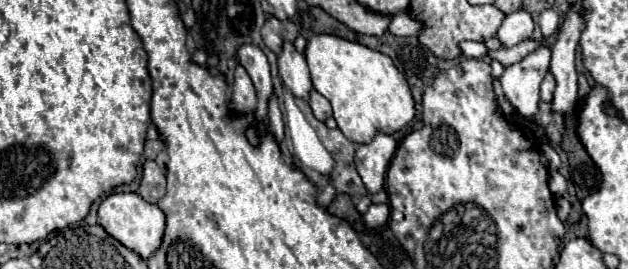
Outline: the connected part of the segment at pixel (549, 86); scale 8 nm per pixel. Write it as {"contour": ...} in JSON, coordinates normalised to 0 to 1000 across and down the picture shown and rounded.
{"contour":[[[873,271],[869,286],[866,286],[866,301],[863,301],[863,323],[860,323],[860,368],[863,375],[879,375],[879,346],[882,346],[882,323],[885,323],[885,301],[882,301],[882,286]]]}

